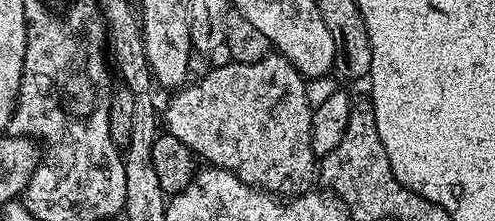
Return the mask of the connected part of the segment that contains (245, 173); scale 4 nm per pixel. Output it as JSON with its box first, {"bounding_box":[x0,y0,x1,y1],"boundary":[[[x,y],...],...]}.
{"bounding_box":[163,51,319,199],"boundary":[[[273,51],[269,56],[259,59],[255,63],[228,63],[229,65],[221,65],[218,69],[213,69],[198,85],[192,83],[186,84],[184,87],[178,88],[172,94],[173,97],[169,101],[169,106],[163,109],[163,125],[171,136],[179,139],[189,148],[190,152],[198,158],[206,157],[210,166],[218,169],[226,169],[228,173],[234,173],[236,177],[243,183],[253,186],[255,189],[263,189],[266,193],[280,195],[282,198],[288,199],[294,195],[300,195],[310,188],[309,185],[315,181],[315,170],[318,168],[319,161],[315,156],[311,147],[311,115],[313,114],[313,106],[309,103],[309,96],[305,90],[307,84],[306,78],[301,76],[301,72],[293,66],[292,63],[282,57],[280,53]]]}

